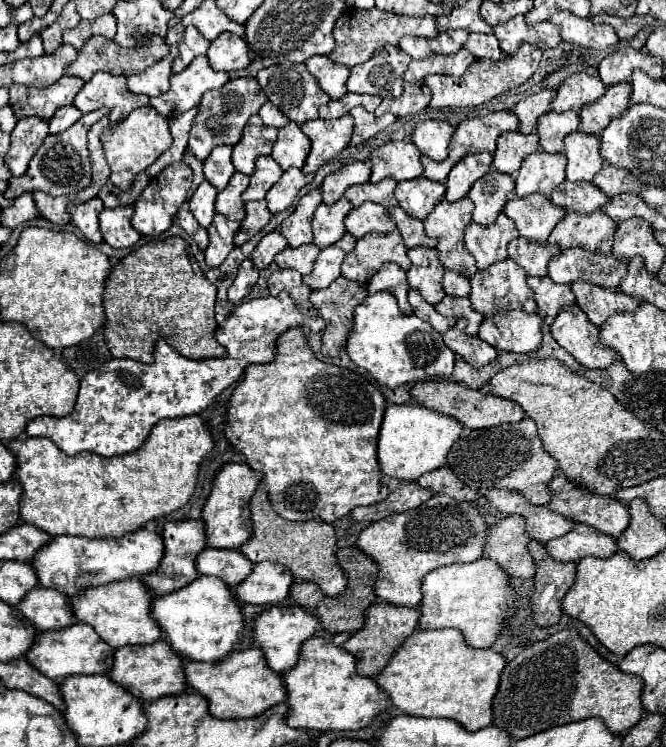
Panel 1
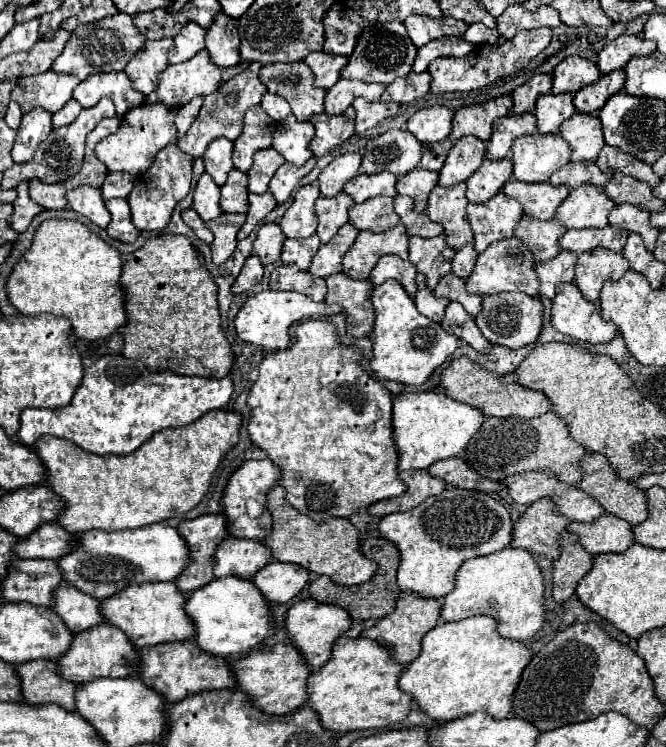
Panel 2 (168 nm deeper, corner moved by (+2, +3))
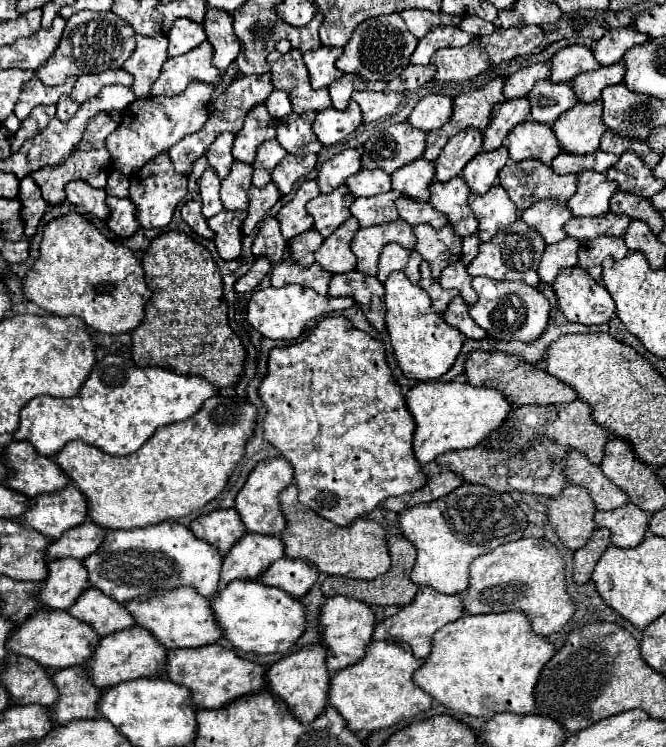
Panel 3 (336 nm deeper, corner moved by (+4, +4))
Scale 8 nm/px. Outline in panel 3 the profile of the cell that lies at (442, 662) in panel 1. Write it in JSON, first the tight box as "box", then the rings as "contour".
{"box":[415,611,557,717],"contour":[[[521,611],[497,613],[497,615],[463,615],[461,619],[441,627],[433,637],[433,651],[425,659],[423,667],[415,671],[415,683],[429,693],[433,699],[445,707],[473,717],[485,717],[497,713],[535,713],[535,683],[539,681],[539,671],[557,653],[547,637],[537,635],[531,629],[527,615]]]}

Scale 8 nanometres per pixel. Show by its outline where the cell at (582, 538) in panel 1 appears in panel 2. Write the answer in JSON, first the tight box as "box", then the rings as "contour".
{"box":[567,514,633,556],"contour":[[[601,514],[597,520],[583,524],[571,522],[567,532],[577,534],[579,544],[593,556],[601,552],[625,552],[633,544],[631,524],[613,514]]]}

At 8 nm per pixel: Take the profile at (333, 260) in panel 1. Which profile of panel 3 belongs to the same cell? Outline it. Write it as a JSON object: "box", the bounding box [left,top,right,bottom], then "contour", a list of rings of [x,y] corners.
{"box":[315,217,359,273],"contour":[[[349,217],[315,251],[315,261],[331,273],[349,273],[349,271],[353,271],[357,259],[351,251],[351,241],[353,241],[357,229],[359,229],[359,221],[355,217]]]}

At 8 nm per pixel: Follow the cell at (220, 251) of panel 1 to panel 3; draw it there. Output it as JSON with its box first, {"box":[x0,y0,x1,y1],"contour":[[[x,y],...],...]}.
{"box":[209,211,247,261],"contour":[[[221,211],[209,219],[209,229],[215,233],[215,245],[221,259],[231,261],[241,255],[241,223],[247,211]]]}

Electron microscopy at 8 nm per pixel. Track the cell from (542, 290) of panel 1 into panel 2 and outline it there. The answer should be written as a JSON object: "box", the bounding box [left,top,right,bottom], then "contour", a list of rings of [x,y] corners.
{"box":[535,252,577,300],"contour":[[[559,252],[557,258],[537,264],[535,272],[539,278],[539,296],[545,296],[549,300],[553,300],[553,296],[557,294],[557,286],[565,284],[565,282],[573,282],[575,276],[575,262],[577,256],[573,252]]]}

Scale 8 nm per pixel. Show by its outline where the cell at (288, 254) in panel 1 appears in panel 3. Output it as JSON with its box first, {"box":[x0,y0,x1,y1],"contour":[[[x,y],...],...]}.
{"box":[287,229,323,267],"contour":[[[311,229],[311,231],[303,231],[303,235],[295,235],[287,243],[289,243],[291,257],[299,265],[307,267],[307,265],[313,265],[315,263],[315,251],[323,243],[323,237],[319,235],[319,231]]]}

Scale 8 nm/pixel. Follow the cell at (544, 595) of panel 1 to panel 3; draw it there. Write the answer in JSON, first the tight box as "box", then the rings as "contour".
{"box":[573,529,611,585],"contour":[[[597,529],[587,545],[575,551],[573,557],[573,579],[575,583],[583,585],[591,579],[591,573],[599,561],[599,557],[605,553],[605,549],[611,545],[609,531],[607,529]]]}

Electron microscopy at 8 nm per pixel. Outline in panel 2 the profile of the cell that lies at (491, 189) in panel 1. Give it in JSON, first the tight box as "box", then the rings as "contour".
{"box":[467,158,513,204],"contour":[[[485,158],[479,172],[467,180],[467,200],[471,204],[483,204],[493,196],[497,196],[503,190],[505,182],[509,182],[511,178],[513,170],[509,158],[495,162]]]}

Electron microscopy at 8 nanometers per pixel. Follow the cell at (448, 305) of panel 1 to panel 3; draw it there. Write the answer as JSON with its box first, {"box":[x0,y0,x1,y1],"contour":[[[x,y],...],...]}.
{"box":[439,261,477,305],"contour":[[[457,261],[457,263],[453,263],[453,265],[449,265],[449,267],[443,269],[439,283],[441,283],[441,287],[453,287],[453,289],[457,289],[461,293],[461,297],[469,305],[473,305],[477,301],[477,291],[471,287],[471,279],[473,277],[467,273],[465,263]]]}

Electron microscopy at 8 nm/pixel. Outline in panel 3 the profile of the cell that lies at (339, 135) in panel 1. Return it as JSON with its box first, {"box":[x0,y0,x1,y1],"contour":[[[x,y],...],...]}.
{"box":[313,101,361,147],"contour":[[[351,101],[345,111],[337,111],[333,107],[319,111],[317,119],[313,121],[313,131],[317,139],[327,147],[351,135],[361,125],[361,121],[361,109],[355,101]]]}

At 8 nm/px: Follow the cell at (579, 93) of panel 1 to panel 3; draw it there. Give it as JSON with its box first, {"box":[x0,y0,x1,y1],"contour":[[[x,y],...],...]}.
{"box":[549,45,599,83],"contour":[[[569,45],[561,51],[557,51],[551,59],[551,75],[549,79],[553,83],[573,81],[583,71],[597,69],[599,63],[593,57],[591,49],[585,45]]]}

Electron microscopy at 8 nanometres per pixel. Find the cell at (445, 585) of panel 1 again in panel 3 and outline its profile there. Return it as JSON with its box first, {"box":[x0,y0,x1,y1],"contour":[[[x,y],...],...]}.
{"box":[465,537,577,635],"contour":[[[523,537],[505,545],[499,545],[491,553],[477,557],[471,563],[471,585],[467,589],[465,597],[465,609],[471,615],[477,613],[503,613],[503,611],[525,611],[529,621],[533,623],[533,631],[539,635],[551,635],[557,633],[565,627],[565,623],[573,617],[577,603],[569,597],[567,593],[567,583],[565,583],[565,559],[563,553],[557,549],[547,539],[537,539],[537,537]]]}

